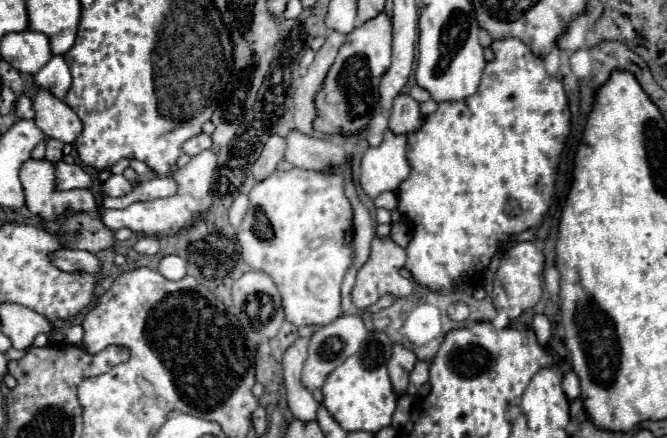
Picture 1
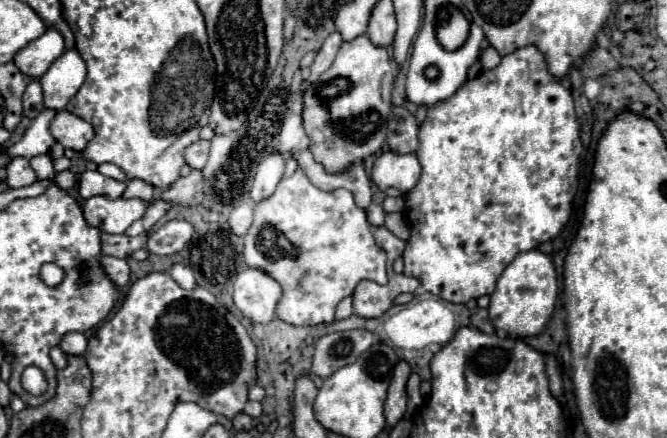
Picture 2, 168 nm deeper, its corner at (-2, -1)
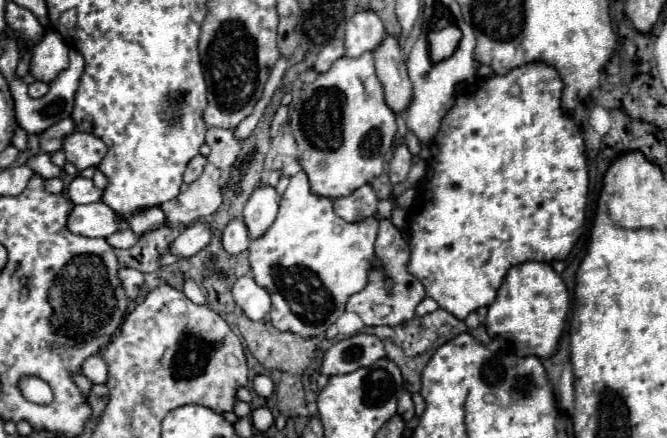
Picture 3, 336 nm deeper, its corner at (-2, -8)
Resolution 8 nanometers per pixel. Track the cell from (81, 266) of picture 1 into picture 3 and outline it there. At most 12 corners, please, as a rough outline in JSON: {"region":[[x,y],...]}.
{"region":[[121,268],[119,278],[131,300],[143,288],[143,274],[133,268]]}

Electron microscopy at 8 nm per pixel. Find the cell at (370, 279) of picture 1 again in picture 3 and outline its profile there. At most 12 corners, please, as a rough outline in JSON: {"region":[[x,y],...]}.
{"region":[[381,220],[367,286],[347,310],[367,326],[413,320],[425,288],[409,244]]}

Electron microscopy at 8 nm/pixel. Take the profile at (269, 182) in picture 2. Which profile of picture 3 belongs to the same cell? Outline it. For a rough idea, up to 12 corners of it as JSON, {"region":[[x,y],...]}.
{"region":[[271,186],[255,188],[243,208],[251,238],[267,232],[279,196]]}

